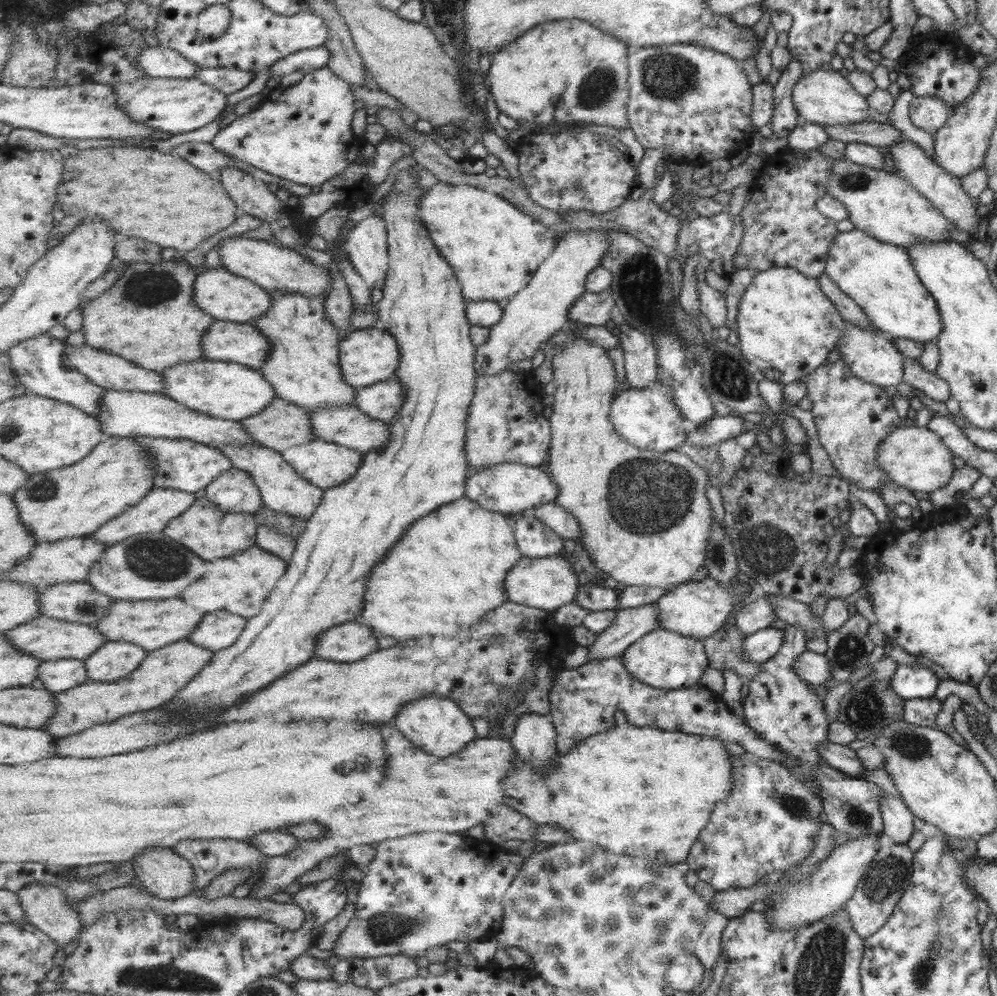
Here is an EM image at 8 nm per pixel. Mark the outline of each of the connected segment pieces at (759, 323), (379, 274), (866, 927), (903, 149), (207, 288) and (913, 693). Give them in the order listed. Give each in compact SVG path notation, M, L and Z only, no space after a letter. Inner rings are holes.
M787 267L768 268L753 276L751 283L740 296L735 320L738 338L736 346L743 358L754 365L755 370L761 371L767 380L781 385L803 378L823 363L827 354L835 348L837 338L843 334L846 322L835 310L835 305L827 299L827 295L819 289L816 278L806 277Z
M379 213L366 217L349 230L345 248L367 285L383 290L391 265L387 226Z
M883 841L875 854L875 858L869 862L869 868L861 876L851 898L844 904L845 911L849 915L853 931L865 940L873 934L892 913L895 903L901 897L902 890L910 885L913 852L906 843L887 843Z
M902 140L893 147L887 149L891 153L891 161L899 173L899 176L921 193L921 196L929 199L929 203L936 209L939 209L941 215L947 218L947 221L953 223L953 228L969 231L977 227L977 215L975 214L976 205L967 197L962 189L961 178L949 174L943 170L937 163L933 162L924 154L924 152L915 144L908 140Z
M223 267L205 270L197 276L196 301L201 309L208 311L216 320L251 323L271 310L273 295L248 278L233 274L233 271Z
M897 665L891 676L891 689L904 699L933 697L939 678L933 670L920 665Z

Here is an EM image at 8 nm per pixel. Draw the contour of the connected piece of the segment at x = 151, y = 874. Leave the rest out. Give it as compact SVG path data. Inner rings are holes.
M173 848L143 850L132 859L139 885L159 898L183 898L195 893L196 870Z

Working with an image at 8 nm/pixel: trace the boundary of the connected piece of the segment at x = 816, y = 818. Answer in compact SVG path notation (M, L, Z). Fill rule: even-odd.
M747 753L732 756L732 777L732 793L727 800L716 803L716 808L708 817L708 824L700 830L687 862L698 880L711 885L716 891L747 889L755 885L765 874L780 873L809 857L815 845L817 829L823 822L820 817L820 800L801 782L797 782L797 778L777 761L765 760Z

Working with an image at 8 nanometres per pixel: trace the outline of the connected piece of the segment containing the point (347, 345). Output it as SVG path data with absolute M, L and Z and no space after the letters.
M380 325L368 329L357 329L340 342L341 369L345 379L359 389L395 377L401 366L401 347L397 339Z

